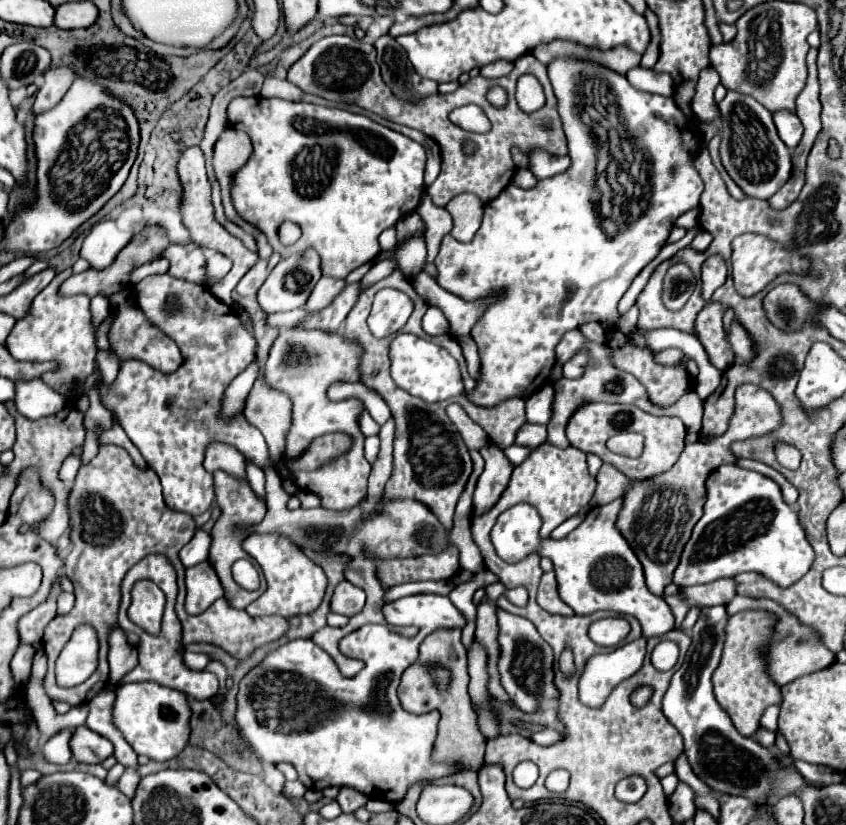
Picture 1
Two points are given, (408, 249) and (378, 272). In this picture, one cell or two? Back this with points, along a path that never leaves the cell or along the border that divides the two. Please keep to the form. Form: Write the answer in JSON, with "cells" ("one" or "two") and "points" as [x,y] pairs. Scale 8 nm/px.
{"cells":"two","points":[[372,265],[378,264],[383,260],[393,259],[394,261],[396,261],[398,269]]}

